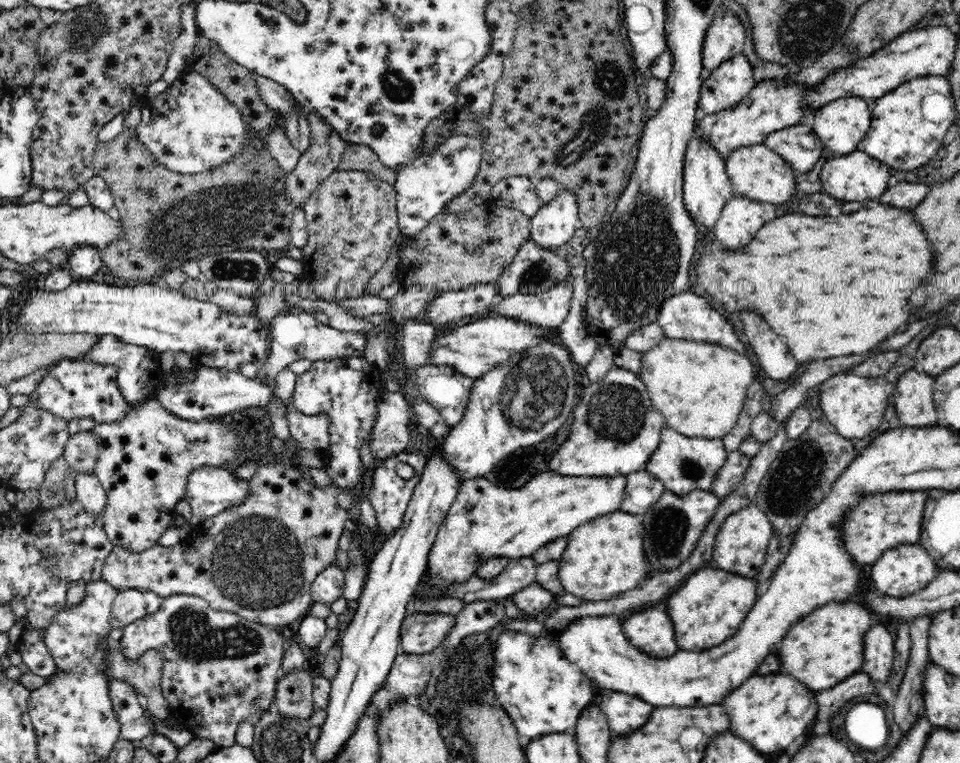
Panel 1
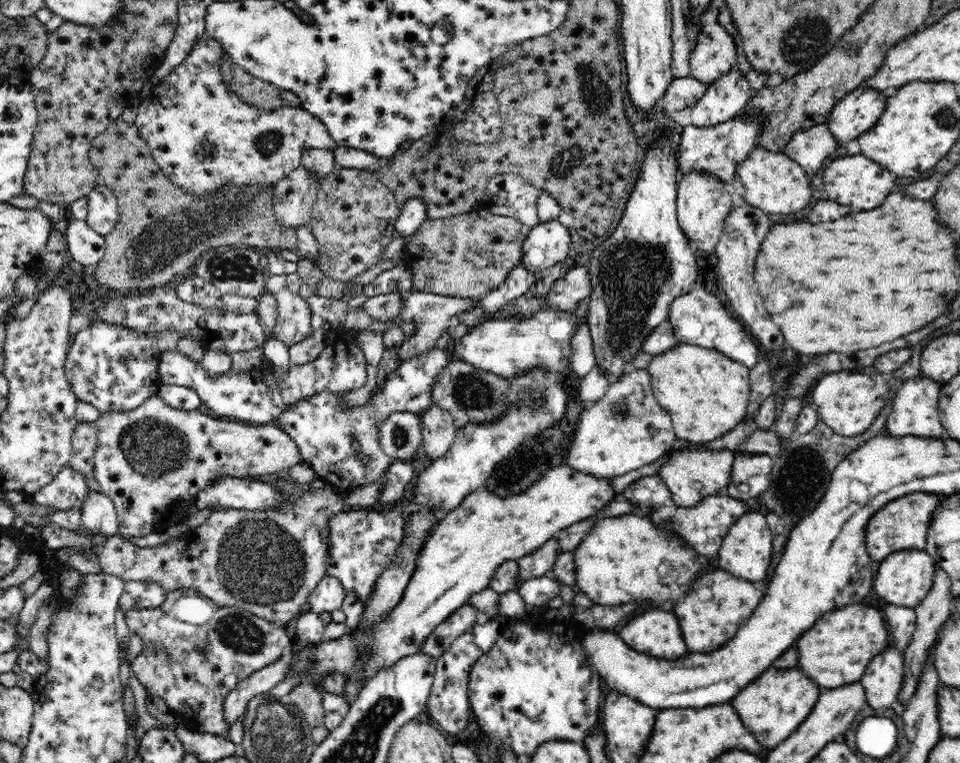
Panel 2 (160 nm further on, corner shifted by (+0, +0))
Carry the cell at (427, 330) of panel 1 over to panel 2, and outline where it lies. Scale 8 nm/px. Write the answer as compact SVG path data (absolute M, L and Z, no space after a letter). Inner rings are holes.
M433 345L427 351L417 353L416 356L408 357L401 364L394 369L394 372L388 374L388 378L384 380L384 384L378 386L372 396L370 402L364 406L354 406L350 410L345 410L343 400L345 396L332 396L329 392L320 392L315 398L308 400L301 400L301 402L294 408L288 410L276 420L273 425L282 429L291 436L292 441L296 442L303 454L302 464L305 467L311 468L325 483L330 484L335 492L344 495L356 488L366 486L374 482L374 480L381 479L384 475L385 469L388 468L394 460L390 459L382 451L381 445L378 442L378 428L383 424L383 421L396 412L410 412L418 413L431 408L435 404L433 398L433 388L440 381L442 368L448 364L448 356L446 351L438 349ZM352 443L360 443L361 451L355 452L352 448Z

